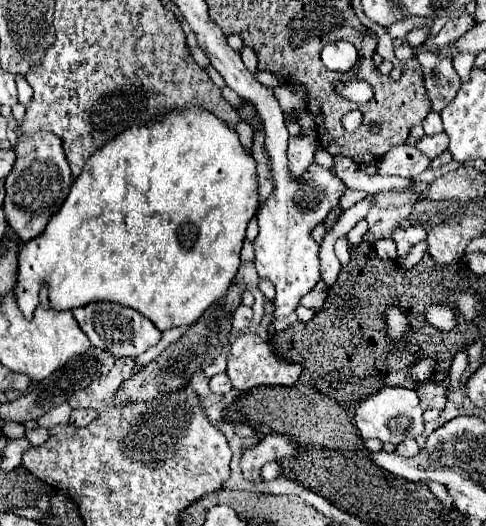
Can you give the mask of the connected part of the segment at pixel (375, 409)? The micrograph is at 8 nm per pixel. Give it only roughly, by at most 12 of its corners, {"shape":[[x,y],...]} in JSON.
{"shape":[[382,388],[360,402],[358,424],[398,424],[424,432],[418,394]]}

